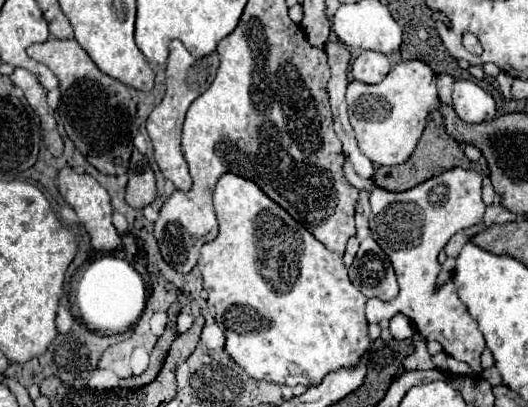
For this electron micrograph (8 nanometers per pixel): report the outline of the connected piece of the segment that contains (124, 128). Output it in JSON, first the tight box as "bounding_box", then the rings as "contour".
{"bounding_box":[27,37,139,175],"contour":[[[49,37],[45,43],[31,45],[27,55],[45,63],[57,75],[61,87],[57,115],[75,147],[99,173],[123,175],[133,151],[133,137],[139,129],[137,107],[131,99],[129,87],[105,75],[75,39]]]}

